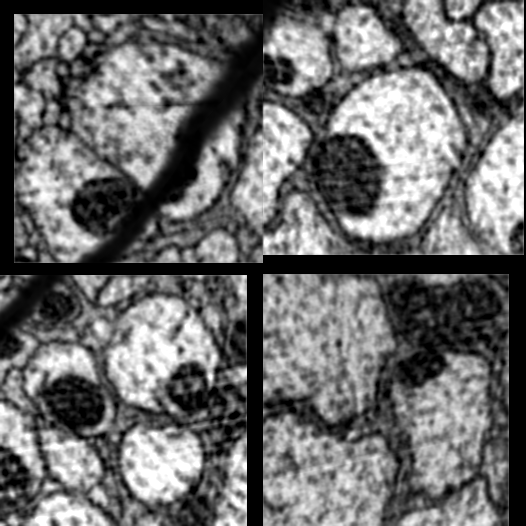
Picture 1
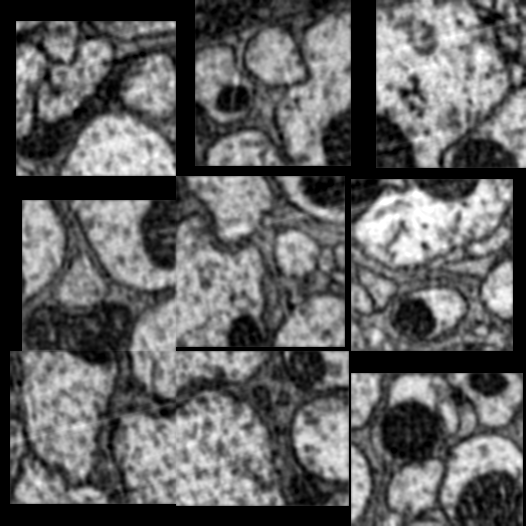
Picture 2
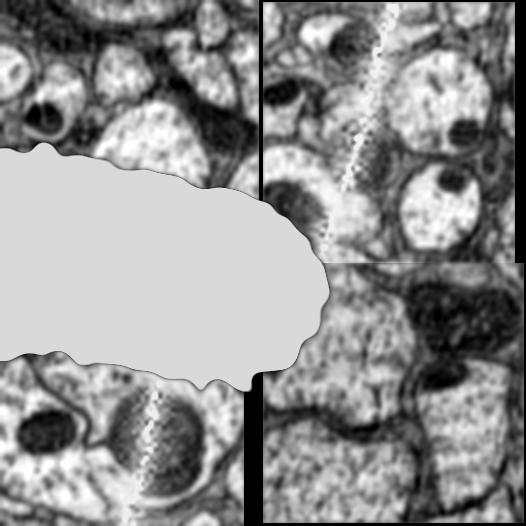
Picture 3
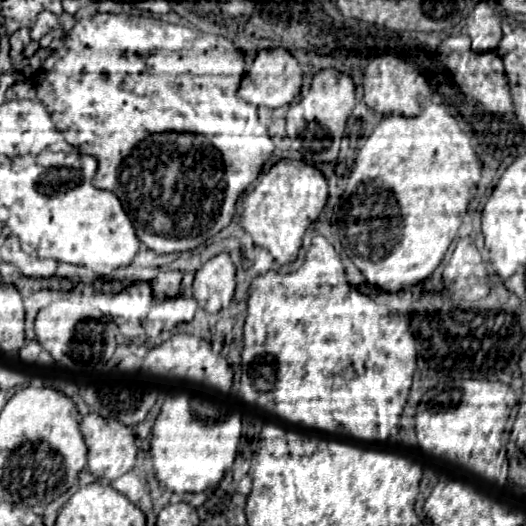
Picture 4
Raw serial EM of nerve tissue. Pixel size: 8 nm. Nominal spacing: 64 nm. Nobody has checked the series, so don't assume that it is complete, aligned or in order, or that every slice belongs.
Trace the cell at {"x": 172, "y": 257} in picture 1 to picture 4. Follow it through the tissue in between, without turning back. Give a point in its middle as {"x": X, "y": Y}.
{"x": 164, "y": 285}

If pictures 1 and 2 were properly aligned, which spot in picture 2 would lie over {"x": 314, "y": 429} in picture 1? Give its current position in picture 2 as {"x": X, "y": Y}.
{"x": 181, "y": 406}

